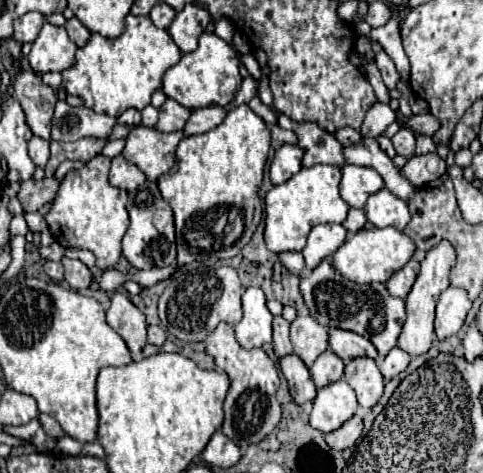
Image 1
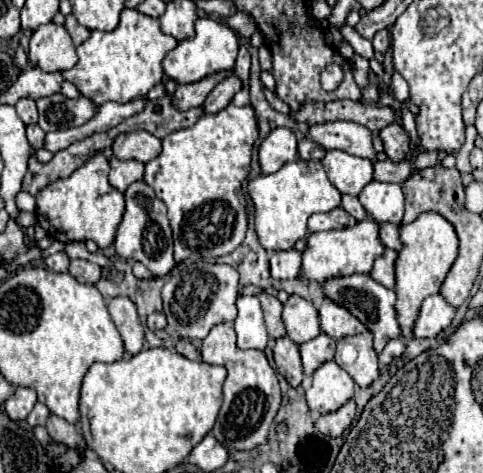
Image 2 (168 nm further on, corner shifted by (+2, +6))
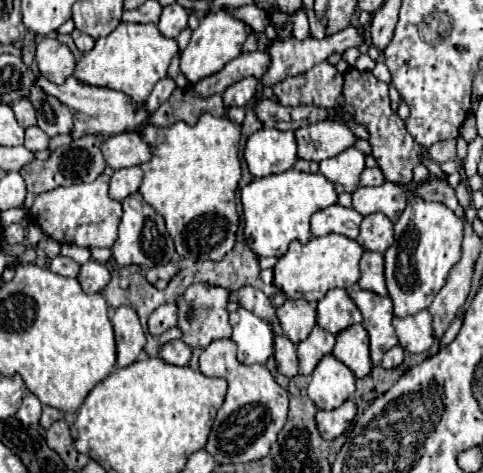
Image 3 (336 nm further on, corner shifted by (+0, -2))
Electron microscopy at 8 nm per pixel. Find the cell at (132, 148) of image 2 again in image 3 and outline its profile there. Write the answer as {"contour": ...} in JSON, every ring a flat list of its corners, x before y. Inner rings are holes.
{"contour":[[122,132,122,134,110,136,104,142,102,152,104,152,108,166,112,166,114,170,128,168,128,166,140,166,152,156,150,146,142,140,138,132]]}

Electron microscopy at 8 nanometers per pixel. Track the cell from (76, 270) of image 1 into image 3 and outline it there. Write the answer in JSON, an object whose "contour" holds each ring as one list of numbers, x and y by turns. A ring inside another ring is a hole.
{"contour":[[90,260,90,262,86,262,86,264,80,266,78,282,80,282,80,286,82,286,82,290,86,294,102,292,104,286,108,284,108,280,110,280,110,272,102,264]]}

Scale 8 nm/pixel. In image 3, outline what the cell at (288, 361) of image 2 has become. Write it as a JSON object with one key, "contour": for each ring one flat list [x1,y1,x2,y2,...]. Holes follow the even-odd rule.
{"contour":[[274,336,274,358,280,374,288,378,294,378,298,374,296,344,292,344,286,336]]}

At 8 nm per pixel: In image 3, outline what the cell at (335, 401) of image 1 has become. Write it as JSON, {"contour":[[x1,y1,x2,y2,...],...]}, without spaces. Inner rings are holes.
{"contour":[[332,354,324,356,308,384,308,396,320,410,334,410,354,394,354,374]]}

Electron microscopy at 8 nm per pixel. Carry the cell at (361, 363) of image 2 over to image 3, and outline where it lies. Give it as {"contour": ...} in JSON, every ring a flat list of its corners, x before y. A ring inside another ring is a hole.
{"contour":[[350,326,348,330,336,336,336,346,332,356,342,360,356,378,366,378,372,372,370,364,370,346,368,346,368,332,364,326]]}

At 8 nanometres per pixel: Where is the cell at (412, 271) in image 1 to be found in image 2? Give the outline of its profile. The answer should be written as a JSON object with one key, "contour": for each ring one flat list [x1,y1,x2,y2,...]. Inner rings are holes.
{"contour":[[384,250,382,256,378,256,374,260,374,266,372,266,372,272,370,272,370,276,376,282,380,282,382,286,386,286,390,290,394,290,394,282,396,282,396,280,392,280,392,260,396,260,396,252]]}

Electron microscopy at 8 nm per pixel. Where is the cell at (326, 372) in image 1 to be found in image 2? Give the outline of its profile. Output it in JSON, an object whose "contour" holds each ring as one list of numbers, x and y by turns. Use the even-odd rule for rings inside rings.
{"contour":[[320,332,316,338,302,342,300,344,300,356,302,356,302,366,304,374,310,376,324,360,332,360,336,352,336,340,324,332]]}

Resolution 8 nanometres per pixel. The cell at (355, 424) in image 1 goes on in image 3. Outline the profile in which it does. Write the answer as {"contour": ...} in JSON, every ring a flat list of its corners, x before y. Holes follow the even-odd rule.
{"contour":[[346,400,340,408,336,410,318,410,316,414,316,424,318,424,318,432,324,440,332,442,334,438,338,438,340,434,344,434,348,430,348,426,352,424,356,416,356,404,352,400]]}

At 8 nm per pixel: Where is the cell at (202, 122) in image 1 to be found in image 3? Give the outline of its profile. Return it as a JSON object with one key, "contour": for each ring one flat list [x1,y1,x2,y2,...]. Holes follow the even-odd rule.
{"contour":[[250,76,250,78,244,78,244,80,232,84,230,88,226,88,224,94,222,94,224,108,228,110,230,106,246,106,246,102,248,102,248,100,254,96,254,92,256,92,256,84,258,84,258,80]]}

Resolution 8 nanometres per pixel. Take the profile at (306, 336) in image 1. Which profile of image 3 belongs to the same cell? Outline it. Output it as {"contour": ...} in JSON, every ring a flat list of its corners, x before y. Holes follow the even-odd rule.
{"contour":[[286,300,286,304,278,308,278,320,284,334,298,344,314,330,316,310,306,300]]}

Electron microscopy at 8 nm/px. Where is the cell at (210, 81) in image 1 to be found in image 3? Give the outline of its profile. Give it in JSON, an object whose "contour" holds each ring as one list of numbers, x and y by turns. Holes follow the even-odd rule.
{"contour":[[224,8,210,12,200,20,200,26,192,32,190,44,186,50,180,54,180,72,186,76,190,84,196,84,198,80,216,74,222,70,230,60,234,60,242,50,242,44,246,42,246,24,232,18]]}

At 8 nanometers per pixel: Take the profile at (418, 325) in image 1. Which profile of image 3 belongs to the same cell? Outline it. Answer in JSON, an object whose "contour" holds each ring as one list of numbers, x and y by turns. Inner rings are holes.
{"contour":[[412,198,394,224,394,244,386,250,386,286,394,302,394,314,406,318,428,308,446,284,450,268,462,256,462,220,444,204]]}

